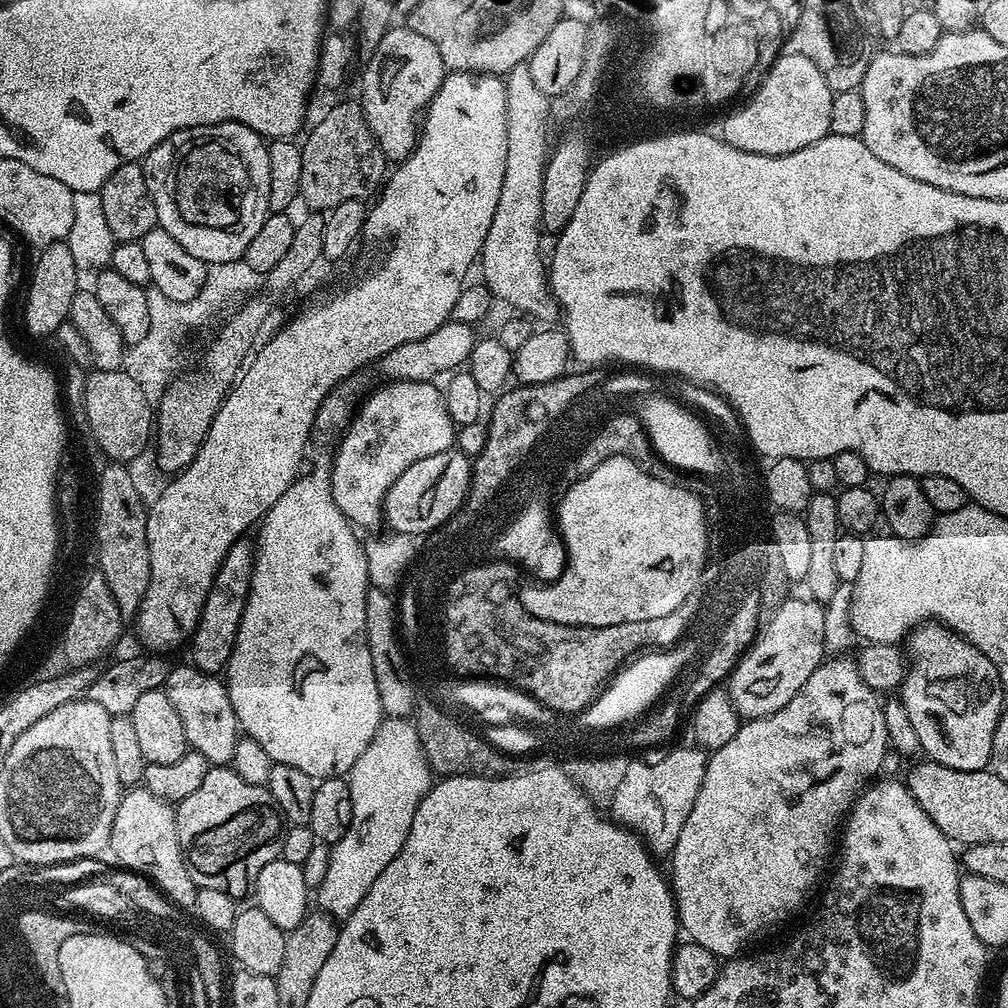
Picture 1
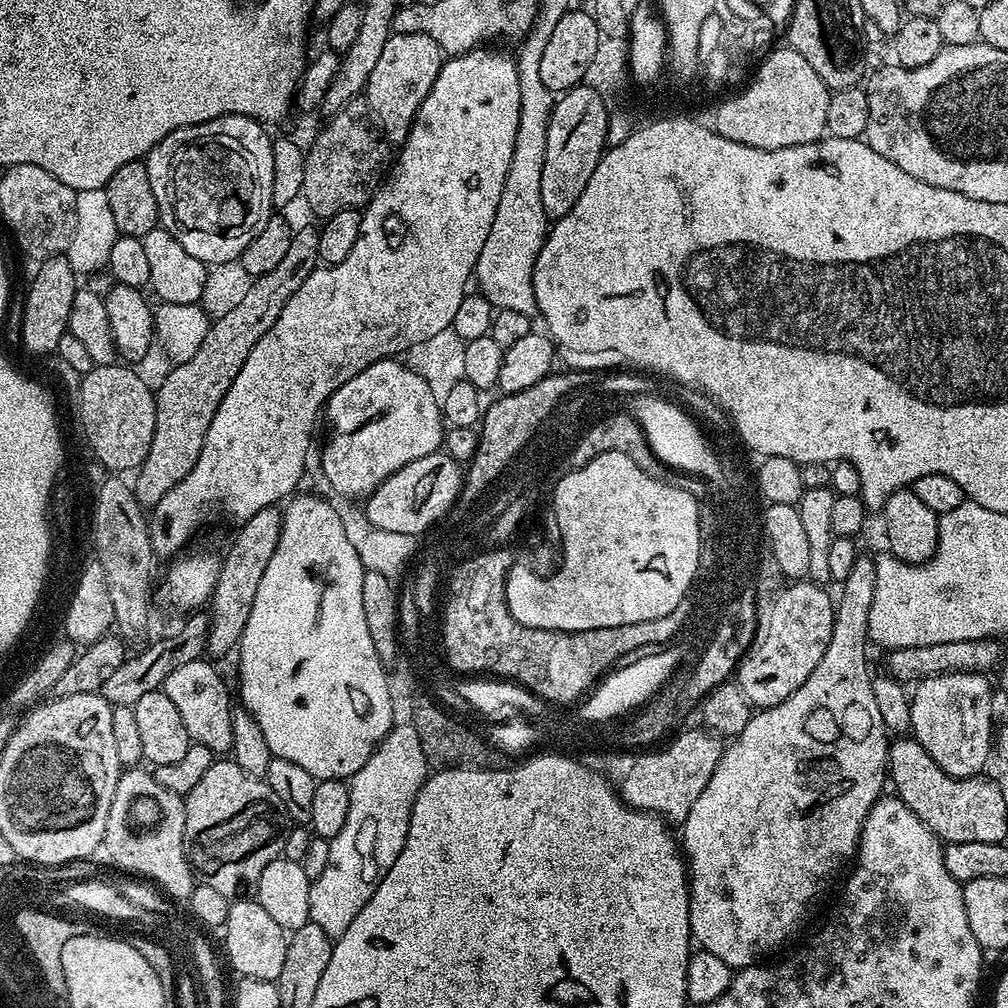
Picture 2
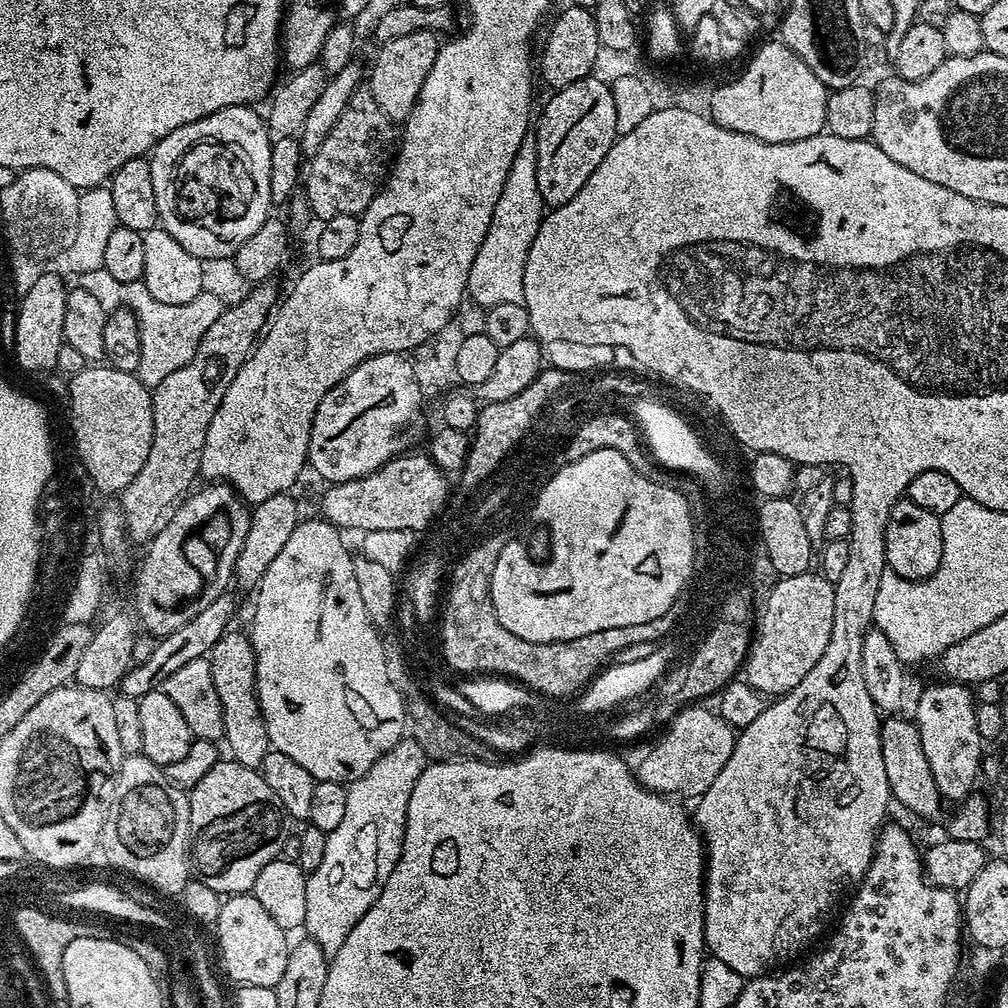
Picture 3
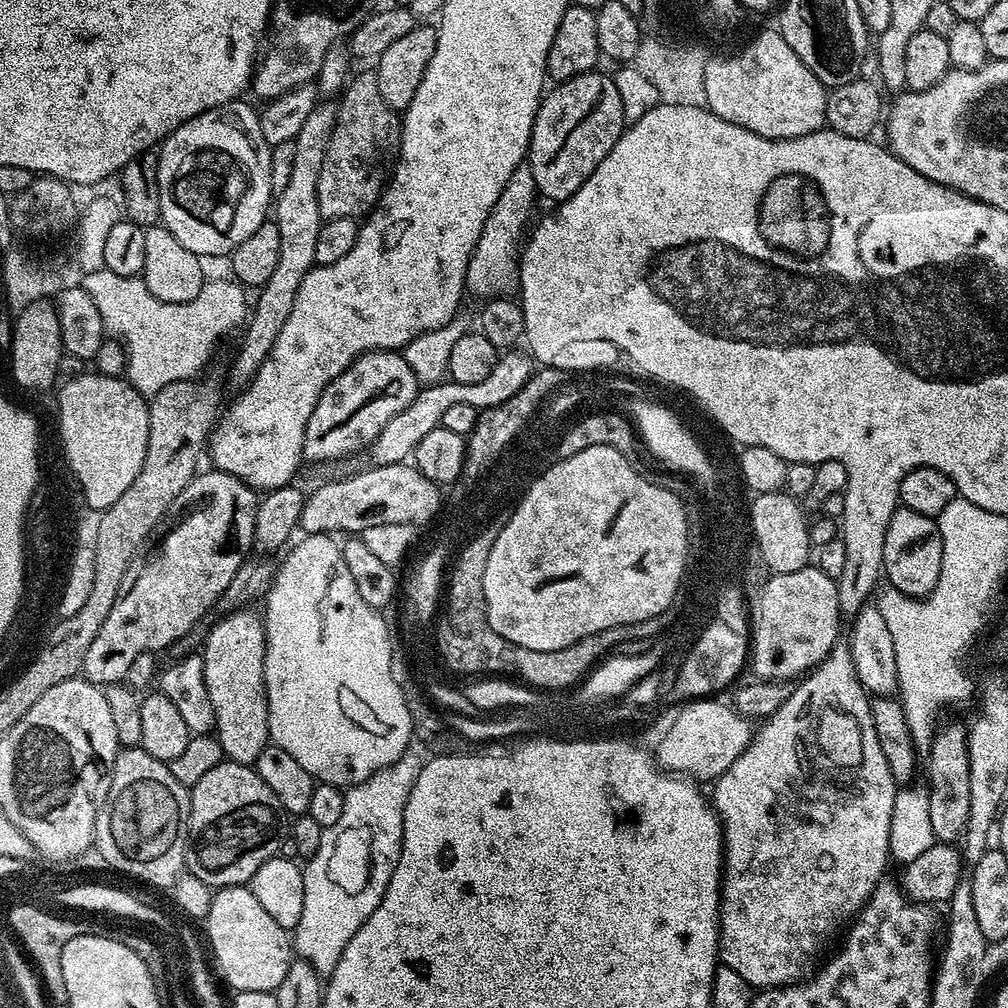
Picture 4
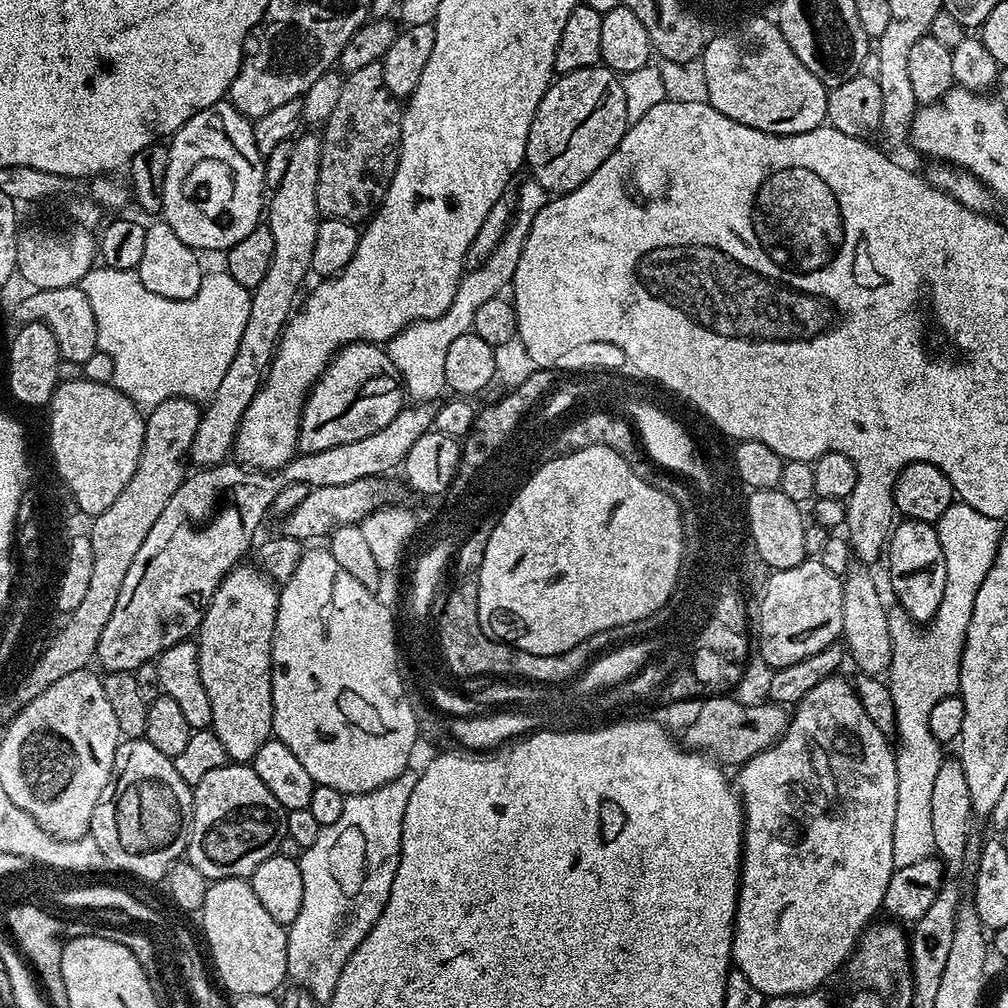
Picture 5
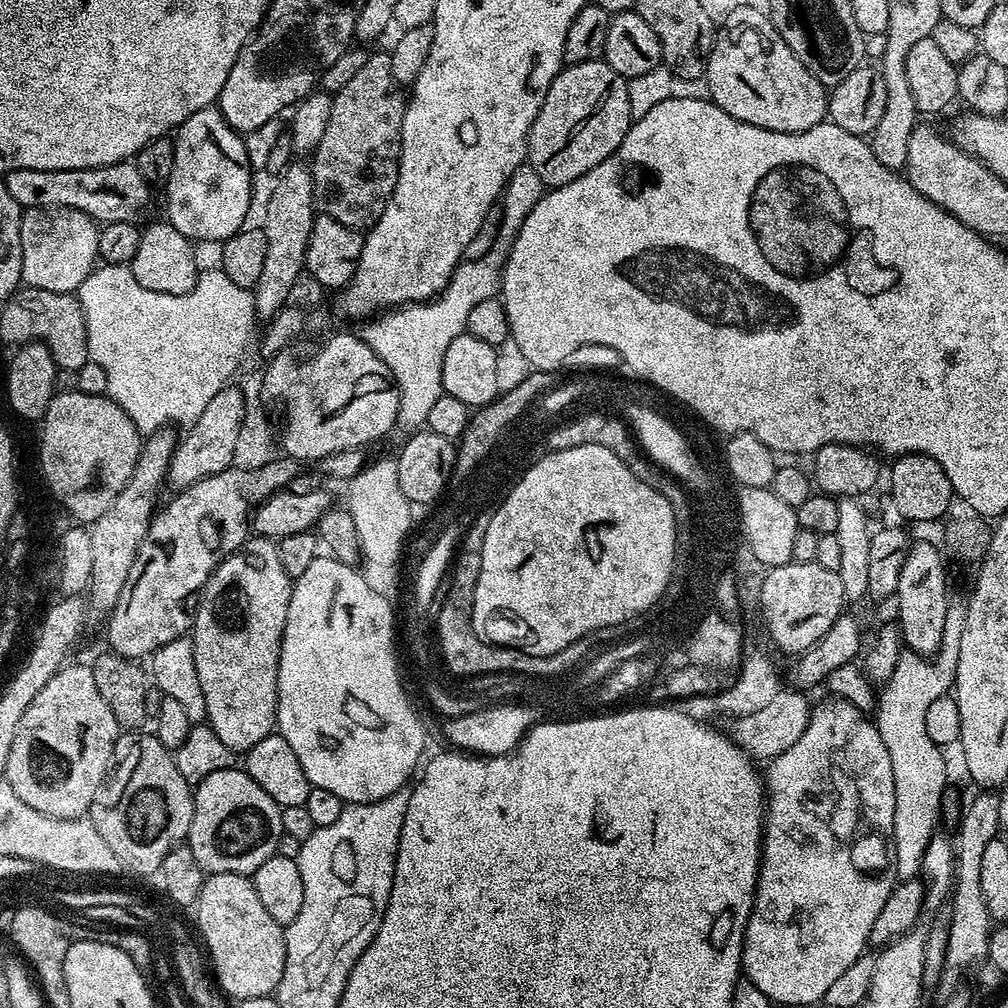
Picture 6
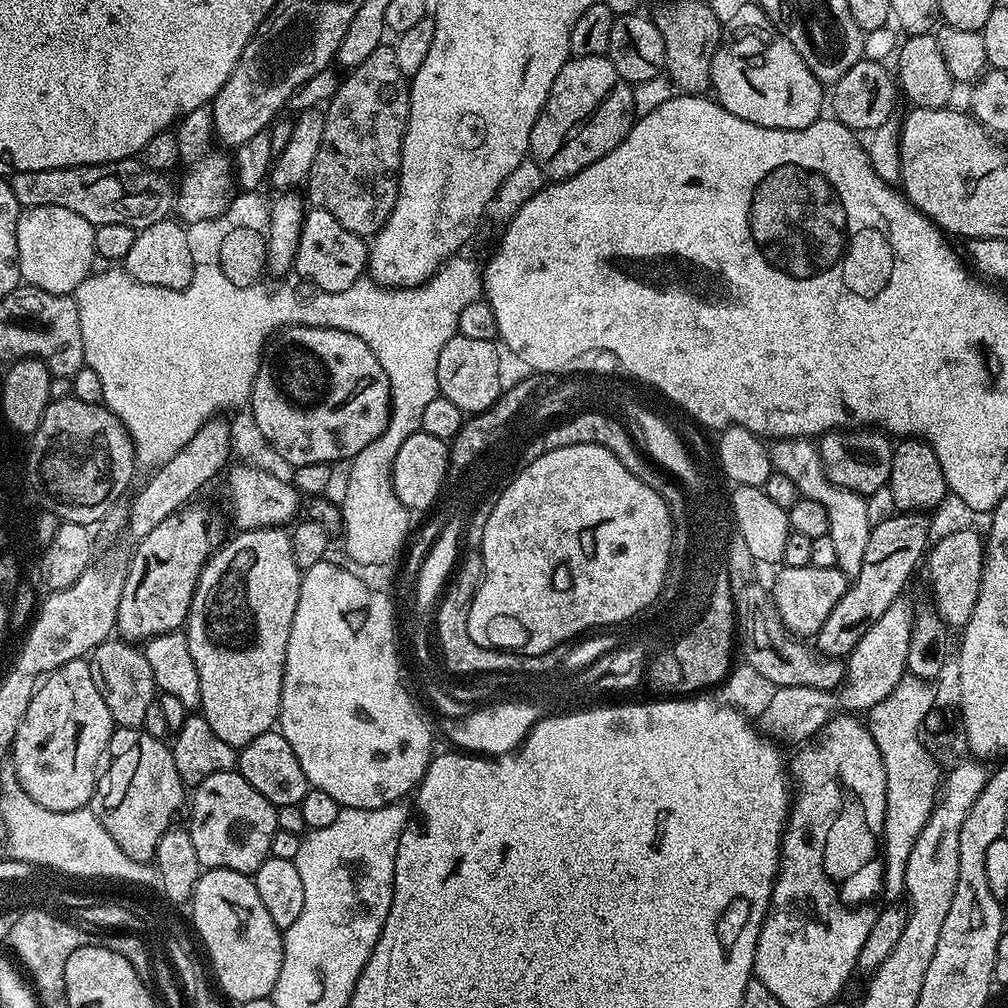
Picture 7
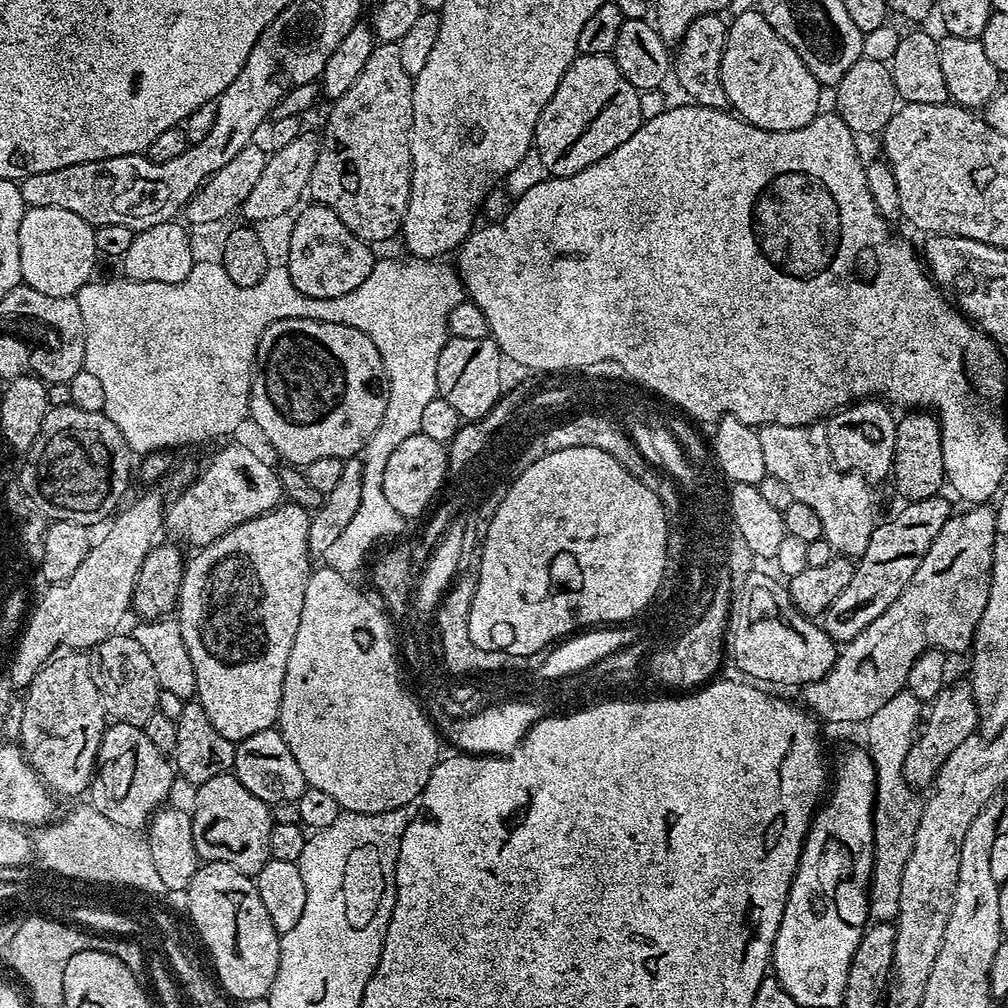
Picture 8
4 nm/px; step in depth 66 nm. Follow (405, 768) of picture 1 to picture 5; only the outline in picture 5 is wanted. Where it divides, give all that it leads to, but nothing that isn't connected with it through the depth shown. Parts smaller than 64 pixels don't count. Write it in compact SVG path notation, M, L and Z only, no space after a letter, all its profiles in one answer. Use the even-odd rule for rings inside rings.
M409 770L386 786L378 786L378 790L345 796L342 818L321 828L318 842L301 851L299 861L302 870L302 910L298 910L298 918L294 918L294 922L286 928L288 980L293 985L305 988L318 1001L326 1002L332 997L334 986L338 986L338 978L342 978L342 966L346 966L350 954L354 954L362 938L370 934L374 922L378 922L390 898L390 886L394 882L394 874L400 861L402 818L406 814L406 802L410 802L410 790L414 790L419 777L419 771Z

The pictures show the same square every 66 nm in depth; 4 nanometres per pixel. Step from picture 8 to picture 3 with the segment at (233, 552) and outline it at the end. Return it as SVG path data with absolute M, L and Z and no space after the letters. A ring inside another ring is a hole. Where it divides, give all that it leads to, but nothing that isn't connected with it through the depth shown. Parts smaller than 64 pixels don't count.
M229 630L212 647L210 659L214 690L218 690L218 702L222 702L223 743L228 744L227 755L242 766L259 769L270 745L266 722L262 718L262 710L256 697L256 655L252 649L252 641L245 633L243 636L240 632Z

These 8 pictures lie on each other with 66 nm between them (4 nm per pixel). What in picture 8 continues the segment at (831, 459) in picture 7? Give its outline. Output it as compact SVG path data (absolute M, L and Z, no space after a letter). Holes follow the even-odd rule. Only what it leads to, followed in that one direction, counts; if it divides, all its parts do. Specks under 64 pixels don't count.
M865 398L843 405L827 417L828 449L843 471L855 472L869 482L887 481L891 477L897 421L891 411L883 399Z

